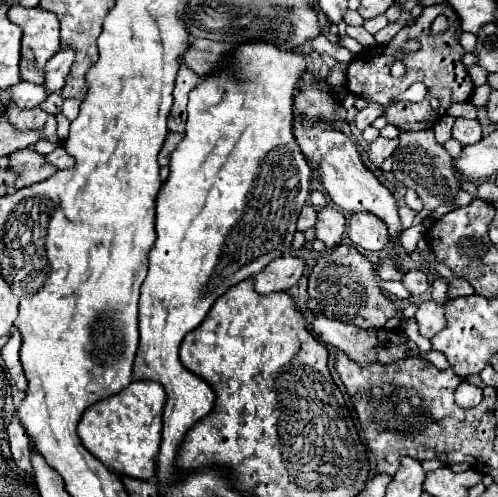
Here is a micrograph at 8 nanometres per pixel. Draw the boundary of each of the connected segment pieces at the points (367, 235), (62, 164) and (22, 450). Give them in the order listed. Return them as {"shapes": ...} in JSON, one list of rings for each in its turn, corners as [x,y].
{"shapes":[[[[361,211],[361,213],[353,213],[347,221],[347,237],[351,241],[351,245],[355,249],[365,249],[365,251],[381,251],[387,241],[389,241],[389,233],[387,233],[387,225],[383,223],[383,219],[379,219],[373,213]]],[[[57,147],[55,151],[51,151],[51,153],[47,155],[47,163],[51,163],[51,165],[57,167],[57,169],[69,169],[69,167],[73,167],[75,159],[71,159],[71,155],[67,155],[67,153],[63,151],[63,147]]],[[[17,417],[11,419],[9,427],[7,427],[7,435],[9,435],[9,447],[11,447],[11,457],[15,459],[17,467],[21,471],[25,471],[27,475],[31,475],[31,463],[29,463],[29,437],[23,429],[23,425],[19,423]]]]}

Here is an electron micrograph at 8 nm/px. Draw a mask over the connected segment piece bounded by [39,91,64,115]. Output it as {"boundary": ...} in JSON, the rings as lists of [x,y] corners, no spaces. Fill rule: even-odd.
{"boundary":[[[59,91],[49,95],[46,101],[40,104],[39,107],[50,114],[57,115],[61,112],[61,108],[59,107],[61,107],[63,103],[64,99],[61,97],[61,93]]]}

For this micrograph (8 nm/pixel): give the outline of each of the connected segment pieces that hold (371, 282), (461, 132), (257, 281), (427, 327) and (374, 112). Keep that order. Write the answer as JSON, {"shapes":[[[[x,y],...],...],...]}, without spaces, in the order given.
{"shapes":[[[[349,245],[335,247],[317,259],[309,273],[307,291],[323,315],[361,329],[379,329],[395,315],[395,305],[383,295],[377,283],[377,267]]],[[[455,119],[453,139],[457,139],[461,145],[481,141],[481,125],[479,125],[479,121],[477,119]]],[[[301,257],[273,259],[261,273],[253,275],[253,289],[259,295],[287,291],[299,281],[303,267],[305,267],[305,261]]],[[[423,301],[417,307],[415,321],[419,325],[419,333],[431,339],[445,327],[445,305],[435,305],[433,301]]],[[[369,103],[365,109],[361,109],[357,115],[355,115],[355,127],[359,129],[359,131],[363,131],[367,125],[371,125],[377,117],[381,117],[381,113],[383,113],[383,107],[379,107],[377,103]]]]}

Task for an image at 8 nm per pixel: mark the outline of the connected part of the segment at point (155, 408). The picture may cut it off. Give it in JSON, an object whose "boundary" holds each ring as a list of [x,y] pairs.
{"boundary":[[[131,381],[123,391],[91,405],[77,425],[77,435],[91,455],[119,475],[151,481],[157,473],[165,389],[155,381]]]}

